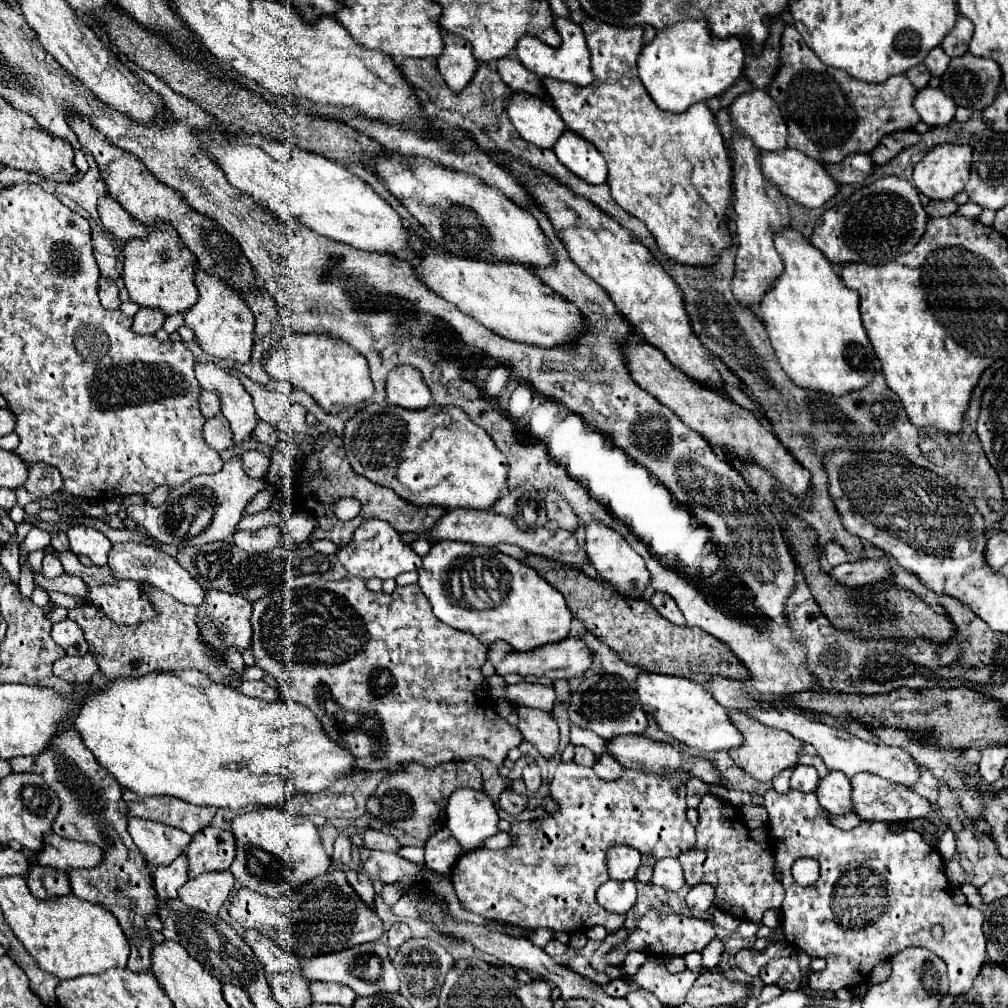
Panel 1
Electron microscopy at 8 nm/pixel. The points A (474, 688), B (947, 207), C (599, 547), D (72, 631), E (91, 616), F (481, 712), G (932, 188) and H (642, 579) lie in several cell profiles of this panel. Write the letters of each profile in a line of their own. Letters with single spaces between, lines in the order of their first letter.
A F
B
C H
D
E
G

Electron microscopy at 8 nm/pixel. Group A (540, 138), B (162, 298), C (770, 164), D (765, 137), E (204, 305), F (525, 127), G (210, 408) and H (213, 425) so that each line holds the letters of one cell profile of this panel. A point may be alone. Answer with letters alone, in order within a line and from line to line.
A F
B
C
D
E
G
H

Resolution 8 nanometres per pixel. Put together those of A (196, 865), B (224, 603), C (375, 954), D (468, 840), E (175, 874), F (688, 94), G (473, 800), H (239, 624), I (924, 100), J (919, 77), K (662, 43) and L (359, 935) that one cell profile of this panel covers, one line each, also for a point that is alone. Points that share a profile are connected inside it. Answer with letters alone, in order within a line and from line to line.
A
B H
C
D G
E
F K
I
J
L

